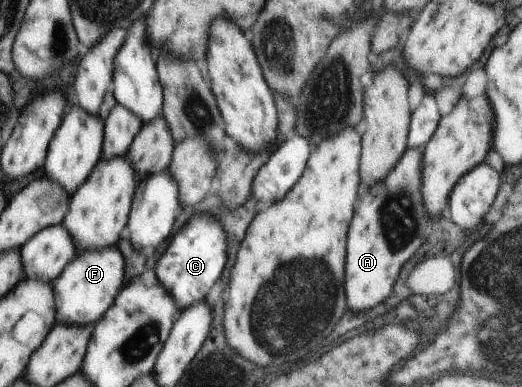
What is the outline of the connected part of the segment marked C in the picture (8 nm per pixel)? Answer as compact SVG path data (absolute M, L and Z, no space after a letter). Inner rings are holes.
M193 215L175 233L175 237L171 237L171 243L167 245L163 255L159 257L159 261L156 261L154 271L156 280L171 293L171 297L175 299L180 312L183 308L189 307L189 305L193 305L193 303L197 303L201 299L205 299L205 295L209 293L209 289L213 287L213 283L217 281L221 271L223 271L226 259L225 247L225 233L223 233L221 225L217 225L217 221L213 221L209 215Z

